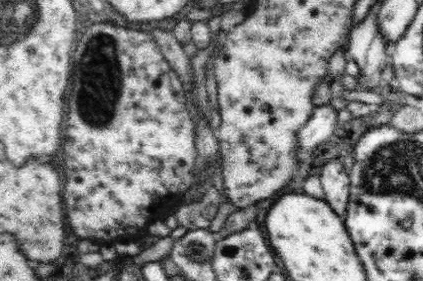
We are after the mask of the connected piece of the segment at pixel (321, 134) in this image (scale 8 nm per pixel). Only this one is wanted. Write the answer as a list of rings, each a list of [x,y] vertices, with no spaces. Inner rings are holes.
[[[330,103],[316,106],[310,120],[305,122],[305,125],[297,132],[299,138],[298,158],[302,160],[303,165],[306,156],[308,156],[312,150],[315,150],[318,144],[324,142],[324,140],[328,140],[328,138],[334,134],[334,130],[341,125],[342,121],[338,118],[338,111],[339,110],[336,110]]]

